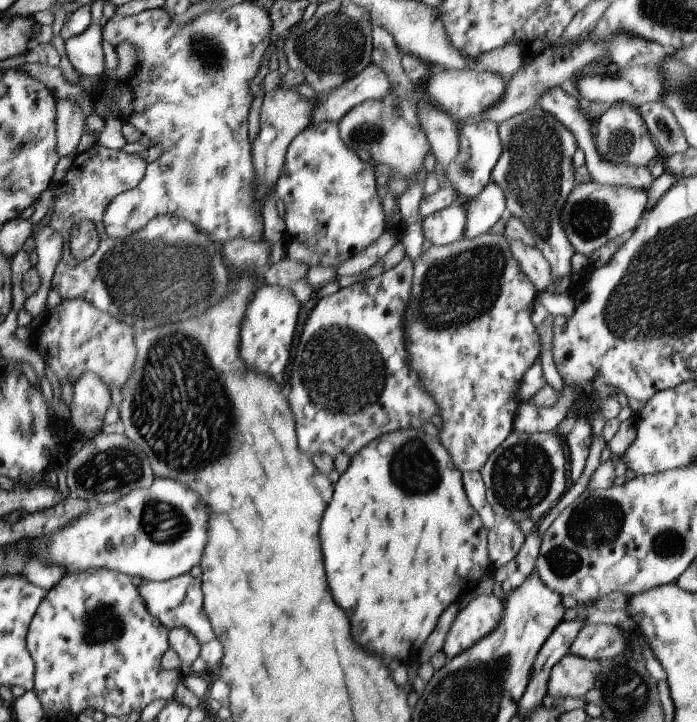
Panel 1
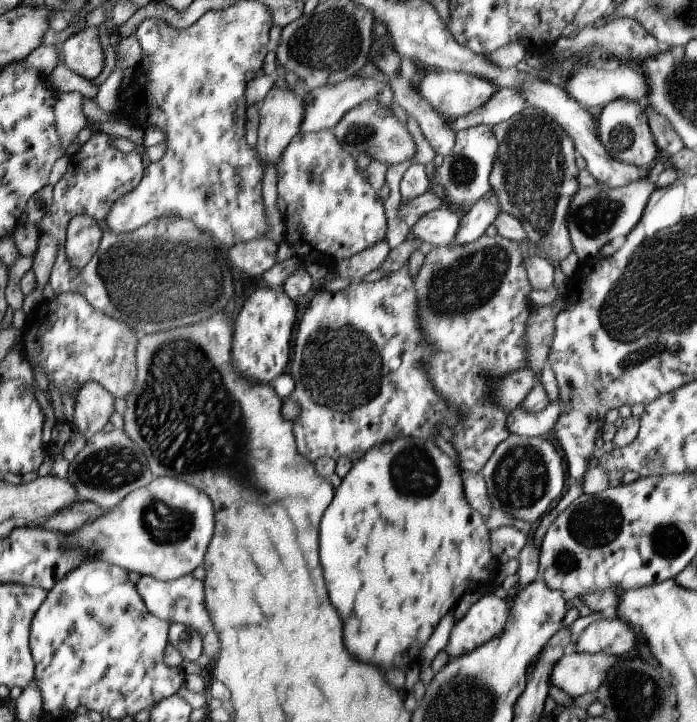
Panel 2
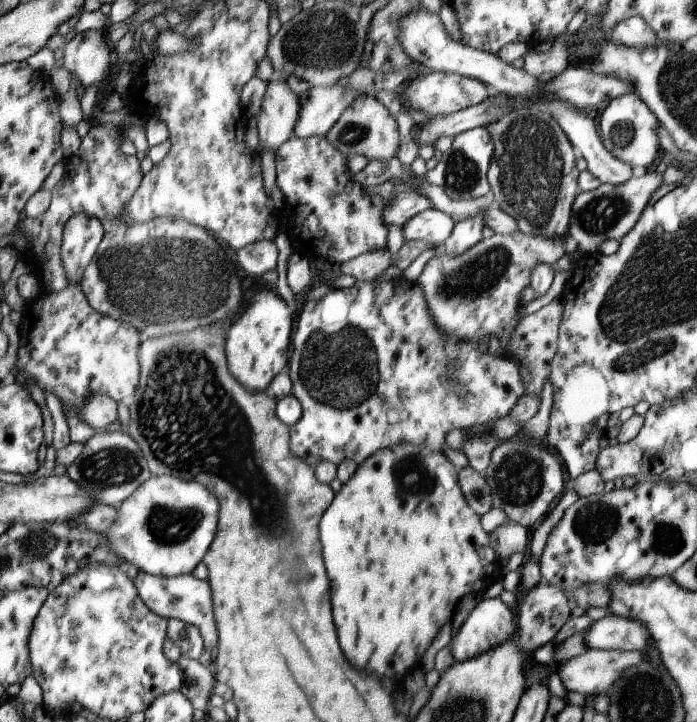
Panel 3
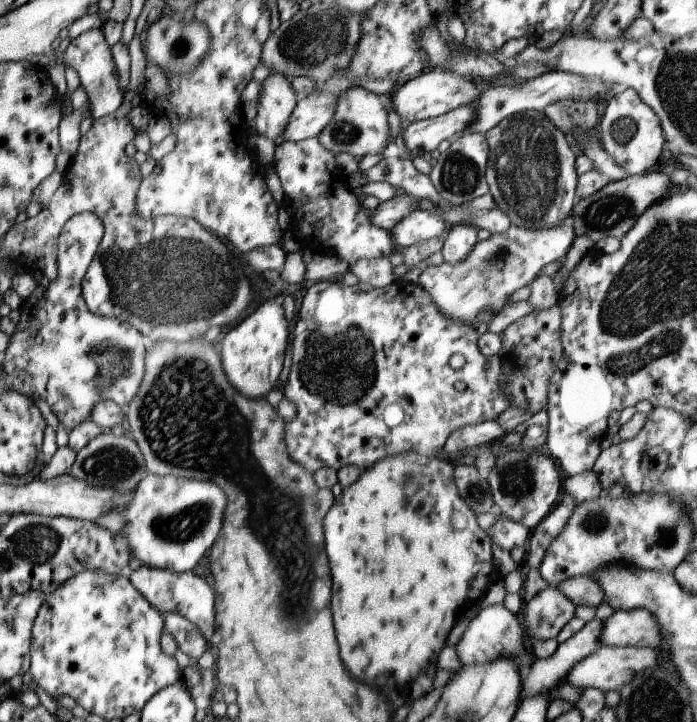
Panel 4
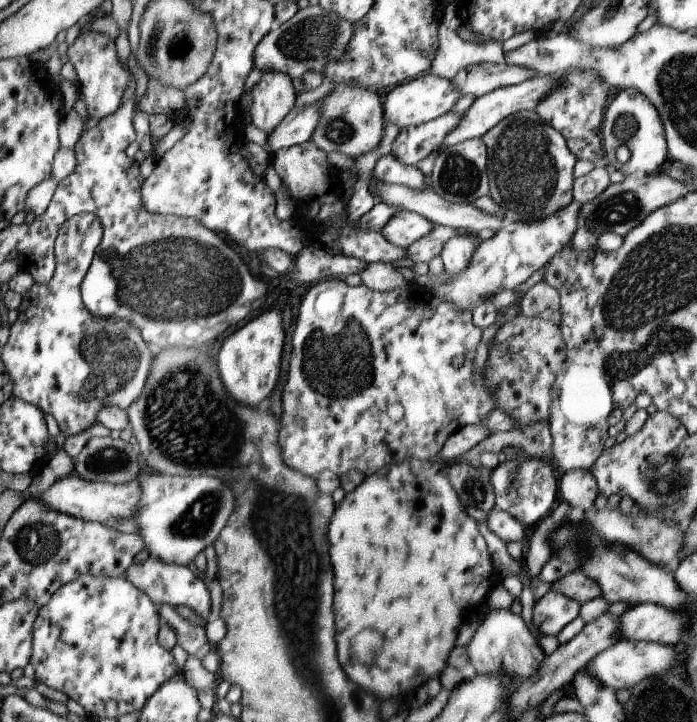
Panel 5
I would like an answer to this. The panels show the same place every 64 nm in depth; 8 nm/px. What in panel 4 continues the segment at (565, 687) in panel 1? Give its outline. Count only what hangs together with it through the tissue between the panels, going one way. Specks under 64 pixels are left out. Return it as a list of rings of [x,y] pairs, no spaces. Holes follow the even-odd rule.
[[[599,646],[593,654],[583,658],[567,676],[567,684],[573,688],[597,688],[601,692],[619,690],[623,684],[629,684],[637,674],[645,672],[647,668],[657,666],[659,652],[655,648],[637,648],[637,646]]]

